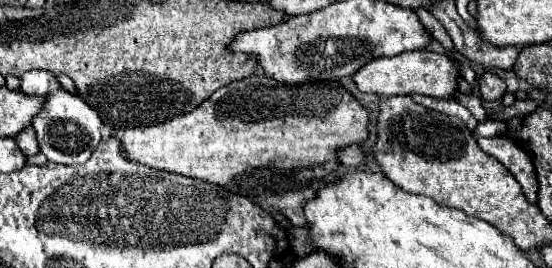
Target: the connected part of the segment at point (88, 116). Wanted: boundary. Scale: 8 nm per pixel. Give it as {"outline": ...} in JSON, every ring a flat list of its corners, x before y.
{"outline":[[30,71,30,73,24,73,24,77,20,79,20,89,26,95,46,95,46,105,34,119,34,129,36,129,42,153,48,159,42,153,38,153,34,157,28,157,28,163,30,165,46,165,46,161,64,163,64,165,86,163,86,159,90,159,92,149,100,143,102,121,92,107,88,107,80,97,74,97,74,95,78,96,74,82,65,75,54,77,50,71]]}

